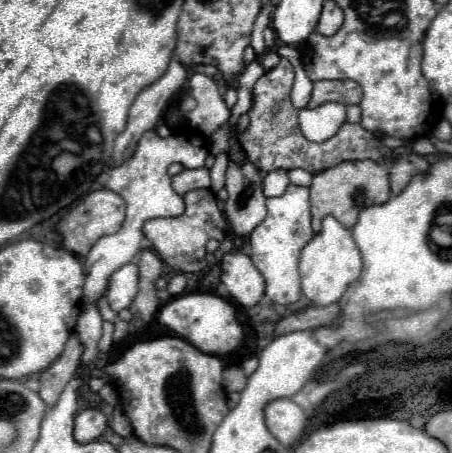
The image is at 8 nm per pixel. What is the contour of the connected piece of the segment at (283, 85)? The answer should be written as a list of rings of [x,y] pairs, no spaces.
[[[281,58],[281,62],[275,68],[267,70],[257,80],[253,88],[253,106],[249,110],[249,128],[239,134],[239,144],[243,150],[247,150],[247,158],[251,160],[251,164],[255,164],[263,172],[271,172],[277,168],[283,170],[303,168],[311,174],[317,174],[345,160],[367,160],[367,158],[381,160],[391,154],[391,150],[385,148],[377,136],[363,130],[361,124],[345,122],[343,130],[339,130],[333,138],[321,144],[303,138],[297,124],[297,110],[289,100],[293,80],[295,80],[295,72],[287,58]]]

